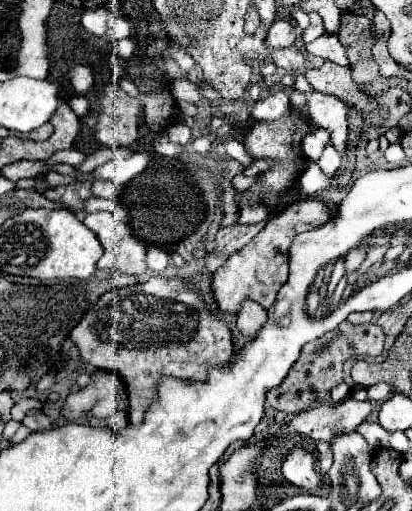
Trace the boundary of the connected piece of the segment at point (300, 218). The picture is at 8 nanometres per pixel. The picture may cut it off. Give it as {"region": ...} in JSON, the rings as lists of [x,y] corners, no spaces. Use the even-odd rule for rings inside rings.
{"region":[[[307,198],[289,204],[281,212],[277,212],[265,228],[239,252],[231,254],[229,260],[215,272],[213,276],[213,294],[221,308],[221,312],[237,312],[239,304],[247,298],[259,302],[263,308],[269,308],[275,302],[279,288],[287,282],[287,252],[289,244],[299,232],[313,230],[323,226],[331,218],[331,212],[325,202],[317,198]]]}

